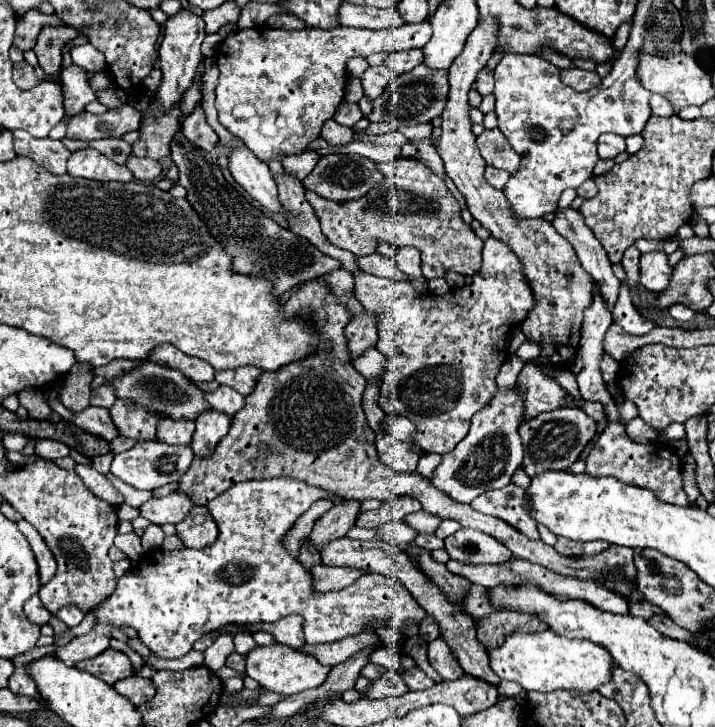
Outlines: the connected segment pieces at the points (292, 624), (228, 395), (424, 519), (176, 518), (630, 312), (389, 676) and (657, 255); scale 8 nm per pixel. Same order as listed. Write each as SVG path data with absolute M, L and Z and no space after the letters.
M296 614L292 616L286 616L274 624L264 624L262 630L266 632L272 632L272 636L276 636L276 642L282 642L282 644L288 644L292 648L302 648L306 642L304 642L303 624L304 620Z
M220 386L216 392L204 394L204 398L212 410L226 412L230 416L234 416L244 406L244 396L230 386Z
M420 510L420 512L408 514L408 516L404 518L404 522L406 522L410 528L414 528L418 534L432 534L432 532L438 528L440 518L428 514L428 512L424 512L424 510Z
M172 492L164 498L150 498L142 504L140 515L150 520L152 524L177 524L195 505L182 492Z
M622 282L622 286L620 286L620 296L618 296L618 302L616 302L616 306L614 306L612 316L614 316L616 322L618 322L628 334L632 334L632 336L644 336L644 334L648 334L650 330L656 328L656 324L654 324L650 318L642 316L642 314L636 310L636 306L632 304L632 298L630 298L630 294L628 294L628 286L624 284L624 282Z
M386 672L380 680L372 682L372 688L368 690L366 698L388 698L388 696L404 696L408 686L404 684L402 676L398 672Z
M650 252L642 254L640 258L640 284L648 290L662 292L664 288L670 286L670 276L672 276L672 266L668 264L668 254L666 252Z

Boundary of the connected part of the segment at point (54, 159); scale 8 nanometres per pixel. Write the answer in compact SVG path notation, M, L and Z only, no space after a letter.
M16 130L14 134L14 150L18 156L28 156L36 164L44 166L52 174L64 174L66 172L66 160L70 156L70 150L60 140L52 138L34 138L28 136L24 130Z

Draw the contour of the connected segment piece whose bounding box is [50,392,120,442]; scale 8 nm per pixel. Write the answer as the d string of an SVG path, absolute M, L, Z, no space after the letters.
M56 392L50 394L50 406L54 412L58 412L66 422L72 422L74 426L82 428L84 432L92 434L92 436L98 436L98 438L104 438L108 442L112 442L120 432L118 428L112 424L112 418L110 418L110 412L106 408L98 408L98 406L88 406L84 408L82 412L70 412L66 410L58 398L56 398Z

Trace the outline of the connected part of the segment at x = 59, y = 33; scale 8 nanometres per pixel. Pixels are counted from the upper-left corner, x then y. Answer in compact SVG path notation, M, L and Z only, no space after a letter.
M66 26L66 28L44 28L38 36L38 42L34 46L34 52L38 56L38 64L46 72L46 76L52 78L52 82L58 86L62 86L62 80L60 80L60 68L62 68L60 48L62 48L62 44L74 40L80 34L82 34L80 28Z

